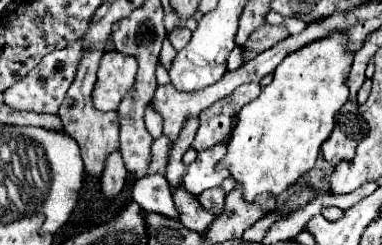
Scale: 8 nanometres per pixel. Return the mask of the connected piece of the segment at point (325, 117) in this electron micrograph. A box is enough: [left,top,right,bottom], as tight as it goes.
[218,33,352,203]

